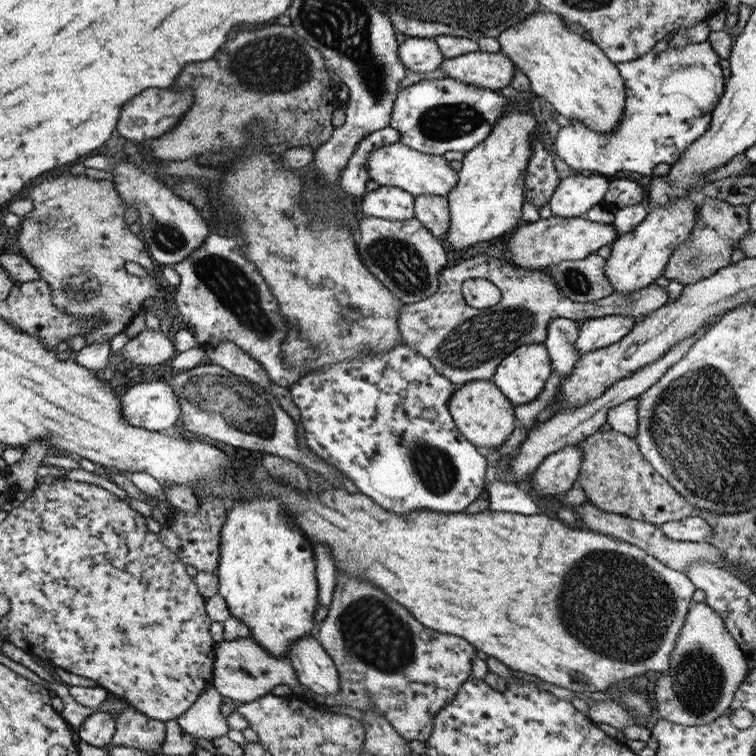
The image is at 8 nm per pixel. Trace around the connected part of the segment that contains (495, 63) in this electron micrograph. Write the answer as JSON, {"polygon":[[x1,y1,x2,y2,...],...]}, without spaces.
{"polygon":[[470,52,444,60,440,66,446,77,474,87,501,91,510,86,516,68,508,55,501,52]]}

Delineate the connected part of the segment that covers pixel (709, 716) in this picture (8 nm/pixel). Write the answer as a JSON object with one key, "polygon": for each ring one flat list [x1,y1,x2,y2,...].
{"polygon":[[694,602,676,639,668,670,651,686,656,714,684,726,707,725,727,711,740,683,748,675,747,660,739,644,724,626,724,620,706,604]]}

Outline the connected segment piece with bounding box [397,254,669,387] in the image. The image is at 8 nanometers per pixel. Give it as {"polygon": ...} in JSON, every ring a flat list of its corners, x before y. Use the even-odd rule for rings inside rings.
{"polygon":[[479,254,452,267,444,268,440,272,439,289,432,296,424,298,418,303,404,304,397,320,403,342,426,357,434,365,436,372,448,377,448,380,451,380,458,387,472,382,472,380,491,379,498,364,516,348,524,344,543,344,548,334,548,324,556,318,568,318,577,322,586,322,589,319,610,315,641,318,646,313,650,314,665,305,668,302,668,297,669,292,664,287,652,284,632,291,632,293,613,291,606,298,594,302,577,303,566,298,558,290,550,273,516,267,512,262],[470,278,484,278,498,286,501,292,500,302,493,307,482,310,466,304,461,288,462,283]]}

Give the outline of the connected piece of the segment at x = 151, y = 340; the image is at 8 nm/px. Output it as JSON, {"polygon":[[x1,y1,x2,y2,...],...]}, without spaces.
{"polygon":[[146,326,140,334,128,340,121,351,121,357,110,352,110,366,108,367,116,368,118,366,123,370,125,368,124,360,142,365,161,365,174,358,174,354,176,354,174,350,177,348,174,346,172,337,166,336,162,328,152,332]]}

